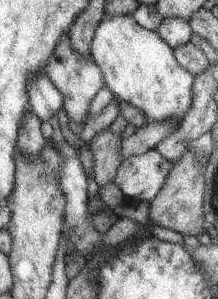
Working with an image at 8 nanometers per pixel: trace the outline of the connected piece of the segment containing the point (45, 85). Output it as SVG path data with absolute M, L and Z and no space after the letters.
M44 72L31 77L27 89L29 89L27 97L30 102L30 113L37 115L41 122L51 119L62 108L62 93L59 93Z

